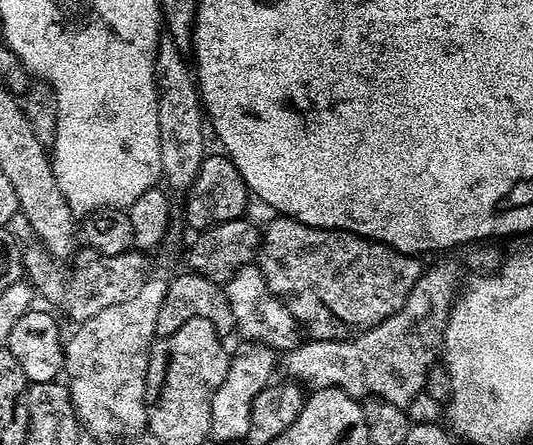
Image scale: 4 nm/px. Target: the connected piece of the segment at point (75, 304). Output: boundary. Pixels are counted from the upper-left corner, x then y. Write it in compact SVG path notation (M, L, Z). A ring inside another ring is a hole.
M81 249L72 260L73 276L68 276L63 307L69 310L73 321L84 321L95 317L95 313L103 313L107 305L117 305L119 301L127 301L127 297L135 297L145 284L149 263L144 254L101 255L98 251Z

